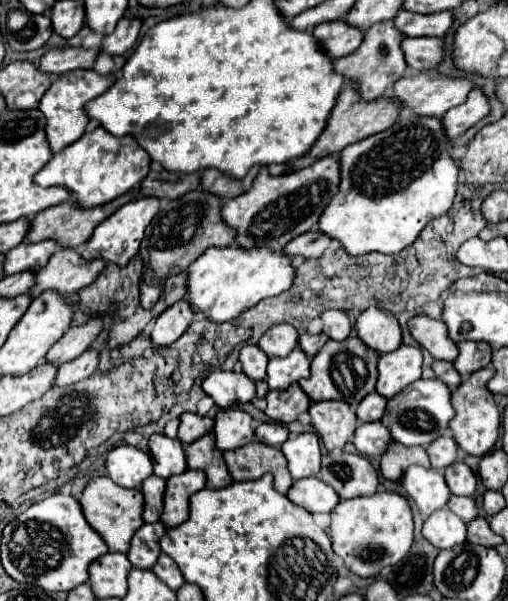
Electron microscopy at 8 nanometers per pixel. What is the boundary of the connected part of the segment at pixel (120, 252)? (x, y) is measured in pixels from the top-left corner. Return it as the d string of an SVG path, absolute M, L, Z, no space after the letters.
M137 198L135 202L123 204L121 208L117 208L109 216L109 220L103 220L95 228L93 236L89 238L89 242L85 242L85 248L83 248L81 256L85 260L101 258L101 260L113 262L117 266L127 266L133 260L133 256L137 256L139 244L143 240L143 232L149 226L149 222L153 220L153 216L157 214L157 210L159 210L159 200L157 198Z

